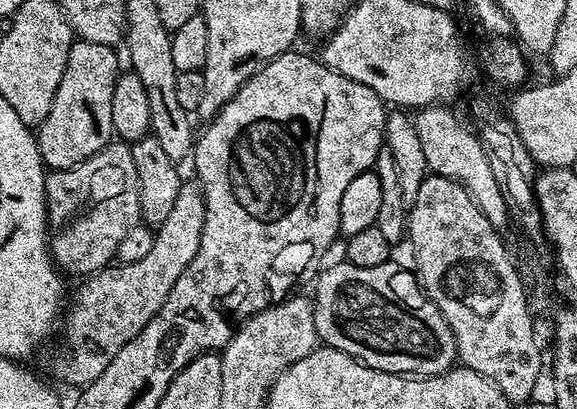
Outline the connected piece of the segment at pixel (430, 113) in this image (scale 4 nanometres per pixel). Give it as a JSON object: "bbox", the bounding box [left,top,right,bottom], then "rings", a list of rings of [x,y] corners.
{"bbox":[412,104,510,228],"rings":[[[433,104],[417,109],[412,123],[418,132],[418,140],[422,143],[422,152],[426,155],[426,164],[429,171],[441,174],[466,188],[482,208],[482,216],[490,220],[490,224],[497,228],[509,225],[510,215],[508,205],[502,196],[502,188],[498,188],[498,180],[494,180],[494,172],[490,169],[490,163],[486,160],[486,152],[482,148],[479,137],[471,129],[468,130],[456,119],[456,114],[444,104]]]}

